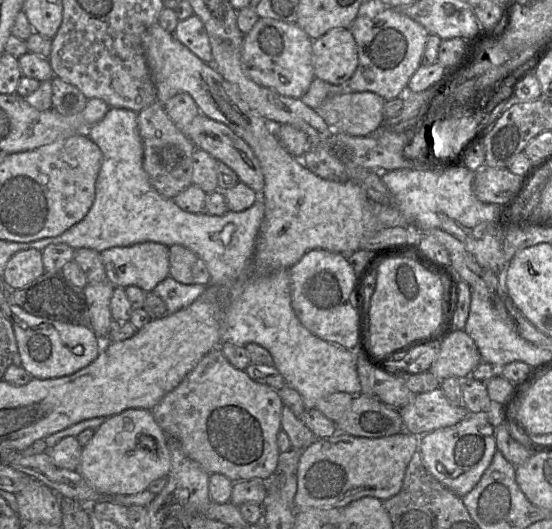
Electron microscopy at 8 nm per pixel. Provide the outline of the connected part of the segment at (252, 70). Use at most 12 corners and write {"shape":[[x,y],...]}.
{"shape":[[259,17],[242,69],[300,99],[315,78],[312,41],[296,23]]}

